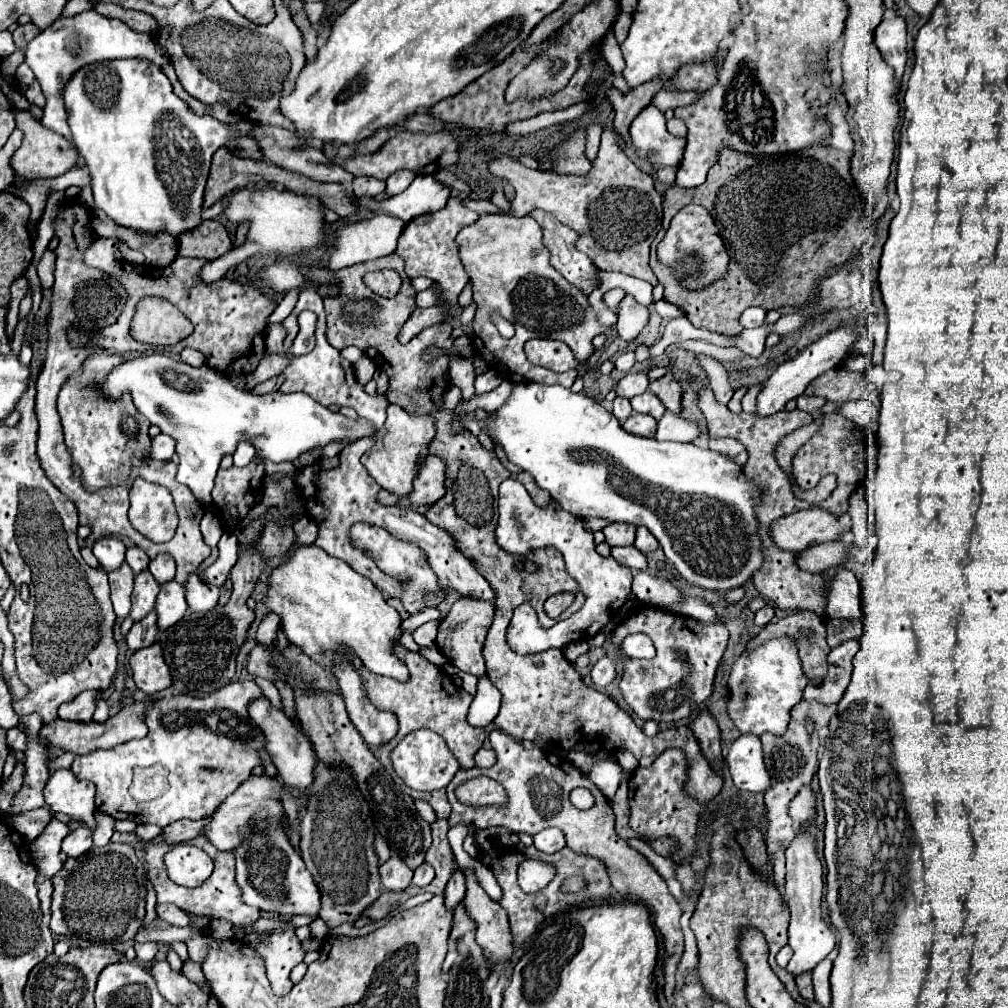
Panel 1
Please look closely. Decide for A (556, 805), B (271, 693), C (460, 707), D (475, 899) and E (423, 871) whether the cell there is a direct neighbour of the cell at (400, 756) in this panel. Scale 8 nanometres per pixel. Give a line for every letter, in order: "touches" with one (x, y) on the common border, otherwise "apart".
A: touches (451, 779)
B: apart
C: touches (440, 737)
D: apart
E: apart

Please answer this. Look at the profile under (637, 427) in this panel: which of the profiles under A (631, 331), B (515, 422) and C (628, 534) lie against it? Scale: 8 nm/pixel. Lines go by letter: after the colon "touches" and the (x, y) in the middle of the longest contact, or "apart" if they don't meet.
A: apart
B: touches (635, 434)
C: apart

